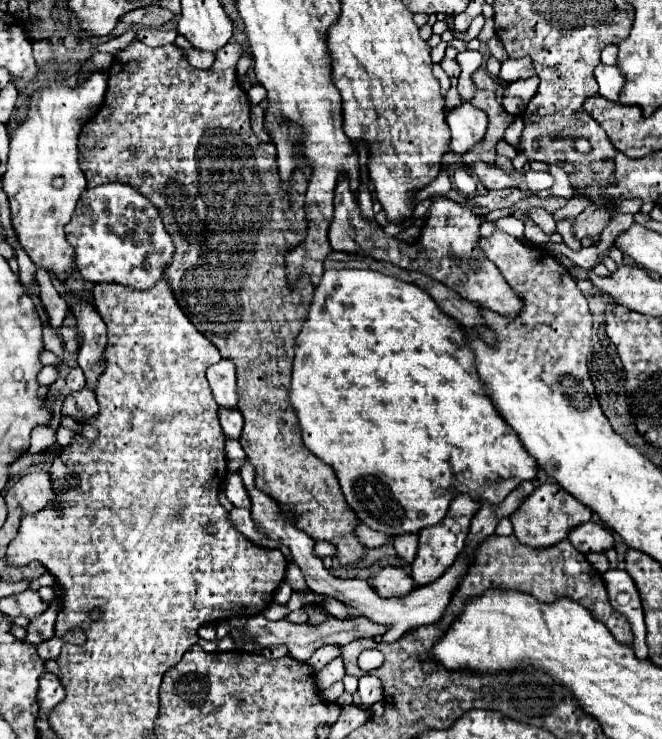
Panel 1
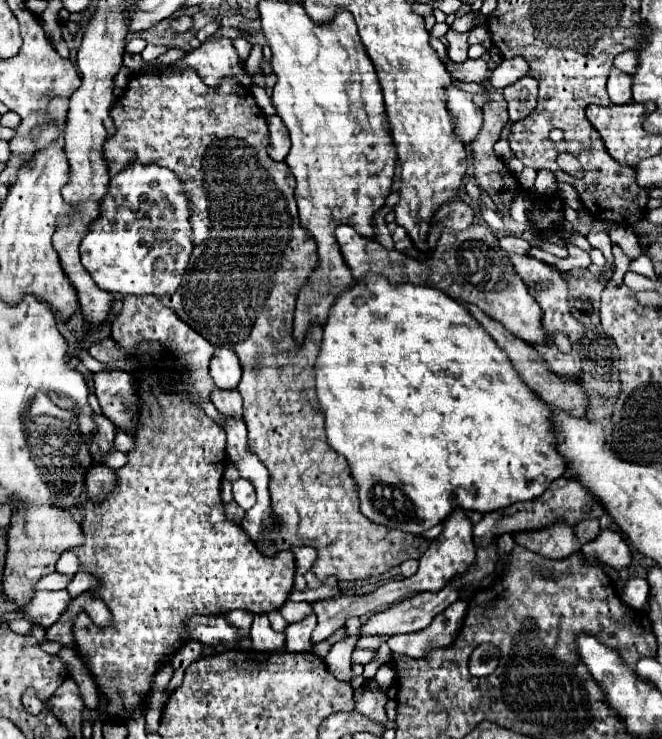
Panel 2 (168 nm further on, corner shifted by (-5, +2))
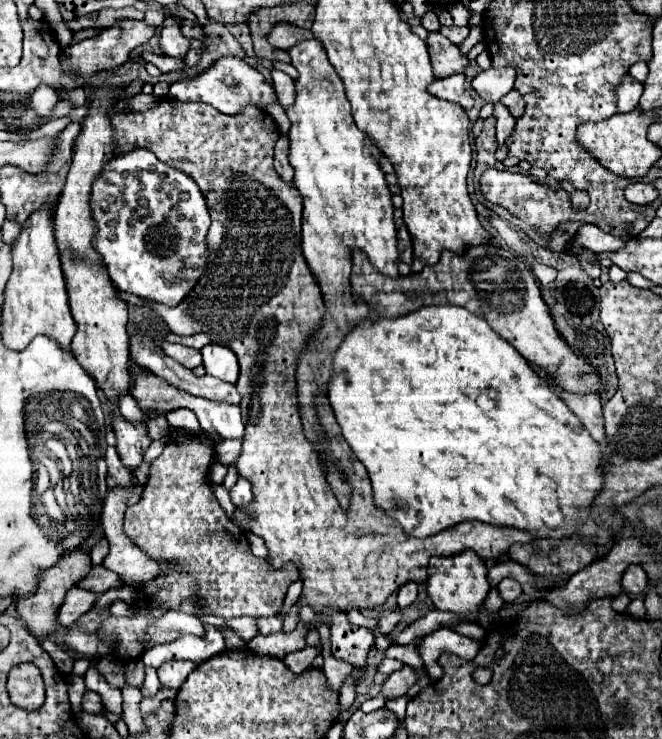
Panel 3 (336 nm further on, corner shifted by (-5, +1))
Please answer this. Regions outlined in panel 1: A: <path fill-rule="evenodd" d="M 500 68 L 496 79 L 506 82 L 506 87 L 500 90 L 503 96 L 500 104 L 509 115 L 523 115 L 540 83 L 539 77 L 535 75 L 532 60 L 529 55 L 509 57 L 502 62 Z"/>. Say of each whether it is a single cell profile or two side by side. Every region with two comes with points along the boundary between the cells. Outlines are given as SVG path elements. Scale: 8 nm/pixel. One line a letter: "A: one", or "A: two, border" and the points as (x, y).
A: two, border (534, 75), (520, 79), (506, 84)

